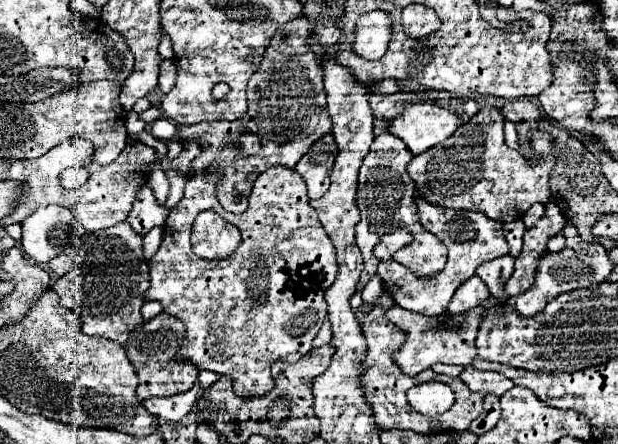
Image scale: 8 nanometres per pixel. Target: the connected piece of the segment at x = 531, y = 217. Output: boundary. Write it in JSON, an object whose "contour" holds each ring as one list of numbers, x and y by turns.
{"contour":[[536,203,536,205,532,205,532,207,524,213,522,221,526,223,526,229,532,229,532,225,536,225,536,221,544,215,544,209,546,209,544,203]]}

